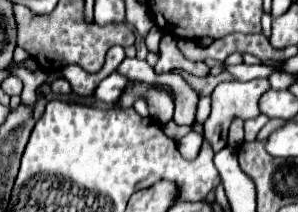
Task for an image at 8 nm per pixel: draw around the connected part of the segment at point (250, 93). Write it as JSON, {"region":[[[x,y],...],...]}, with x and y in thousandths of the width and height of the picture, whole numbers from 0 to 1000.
{"region":[[[859,373],[839,392],[752,382],[711,429],[711,533],[705,552],[758,561],[852,561],[866,552],[859,429],[893,429],[899,373]]]}

